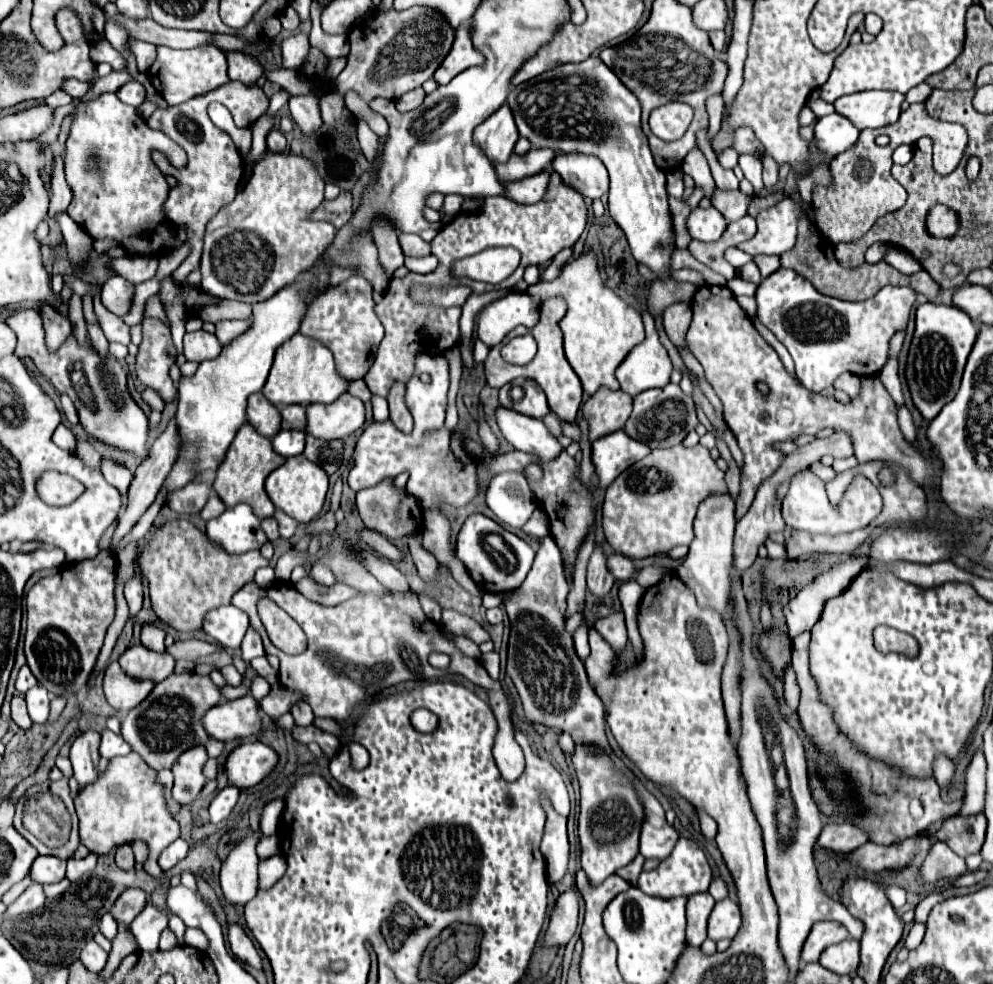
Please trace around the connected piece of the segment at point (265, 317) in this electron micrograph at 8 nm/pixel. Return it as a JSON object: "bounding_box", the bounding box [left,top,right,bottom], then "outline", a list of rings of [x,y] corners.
{"bounding_box":[165,268,319,492],"outline":[[[311,268],[299,274],[299,278],[295,278],[291,286],[279,290],[275,298],[257,302],[253,306],[251,330],[247,334],[241,334],[241,338],[235,338],[231,346],[225,346],[215,360],[201,362],[195,376],[179,380],[179,406],[175,418],[181,432],[183,450],[165,480],[169,492],[183,488],[199,472],[215,470],[219,466],[237,430],[247,418],[247,398],[263,388],[273,364],[275,350],[295,332],[299,332],[305,310],[315,296],[319,294],[315,294],[315,270]]]}

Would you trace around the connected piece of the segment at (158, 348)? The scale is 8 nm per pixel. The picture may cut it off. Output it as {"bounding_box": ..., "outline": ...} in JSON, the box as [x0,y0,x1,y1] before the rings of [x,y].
{"bounding_box":[137,316,177,402],"outline":[[[145,316],[143,322],[143,342],[137,354],[137,376],[145,386],[155,388],[165,402],[175,396],[175,386],[169,378],[169,370],[175,364],[177,348],[171,340],[171,330],[163,320]]]}

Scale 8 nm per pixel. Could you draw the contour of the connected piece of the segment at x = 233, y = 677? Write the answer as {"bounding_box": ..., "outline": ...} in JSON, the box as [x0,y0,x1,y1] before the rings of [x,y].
{"bounding_box":[221,664,243,686],"outline":[[[233,664],[223,666],[223,668],[221,668],[221,674],[225,676],[225,680],[227,680],[227,684],[229,684],[229,686],[237,686],[237,684],[239,684],[239,680],[243,678],[243,676],[239,674],[239,670],[237,670]]]}

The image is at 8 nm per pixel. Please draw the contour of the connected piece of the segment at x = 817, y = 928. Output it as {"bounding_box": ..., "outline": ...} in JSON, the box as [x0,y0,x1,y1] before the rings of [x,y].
{"bounding_box":[803,922,847,962],"outline":[[[817,922],[811,928],[811,934],[803,946],[803,962],[817,962],[821,952],[831,946],[831,944],[839,944],[847,938],[847,928],[839,922]]]}

